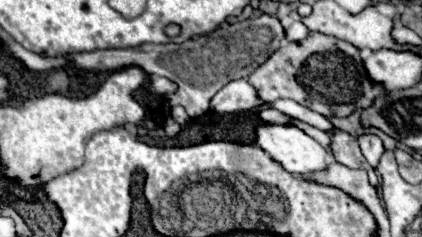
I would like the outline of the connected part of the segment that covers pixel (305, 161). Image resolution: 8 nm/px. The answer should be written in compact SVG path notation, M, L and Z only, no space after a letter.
M262 124L256 136L256 144L294 176L328 168L328 152L296 126Z

